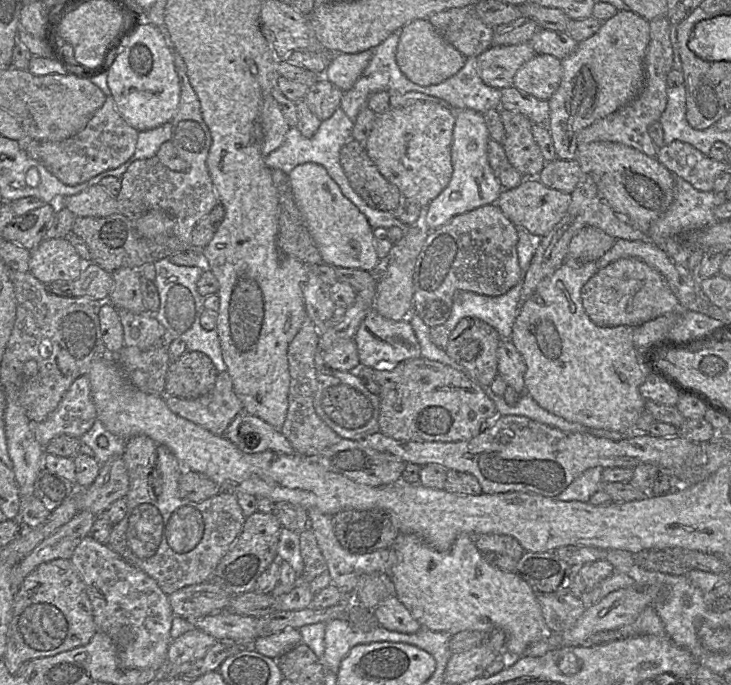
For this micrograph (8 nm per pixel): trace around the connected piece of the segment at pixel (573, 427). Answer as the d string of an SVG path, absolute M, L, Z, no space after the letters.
M490 386L482 387L487 396L494 402L499 415L525 416L536 422L555 427L565 432L589 433L596 437L611 440L623 440L633 433L620 433L613 430L590 428L580 423L569 422L542 408L526 392L520 394L518 402L514 406L508 405L502 396L493 393Z

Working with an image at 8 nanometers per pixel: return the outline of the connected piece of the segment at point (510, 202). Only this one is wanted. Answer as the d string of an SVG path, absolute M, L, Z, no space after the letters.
M525 178L518 187L513 189L504 189L498 198L496 205L517 228L524 228L534 237L543 237L548 234L552 228L563 218L567 212L570 202L571 194L548 188L537 178Z

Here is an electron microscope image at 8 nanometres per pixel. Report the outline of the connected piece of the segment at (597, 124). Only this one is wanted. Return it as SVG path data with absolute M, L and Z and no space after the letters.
M667 16L649 21L650 41L645 56L645 84L640 94L614 113L595 121L577 135L577 144L592 142L614 142L639 150L649 157L656 157L658 147L653 143L648 127L659 121L667 104L667 75L672 70L673 50L670 42L670 22Z

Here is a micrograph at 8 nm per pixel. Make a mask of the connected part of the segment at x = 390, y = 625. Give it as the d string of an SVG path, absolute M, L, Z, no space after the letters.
M396 596L388 597L381 601L374 609L379 626L404 634L413 634L422 629L405 606Z

